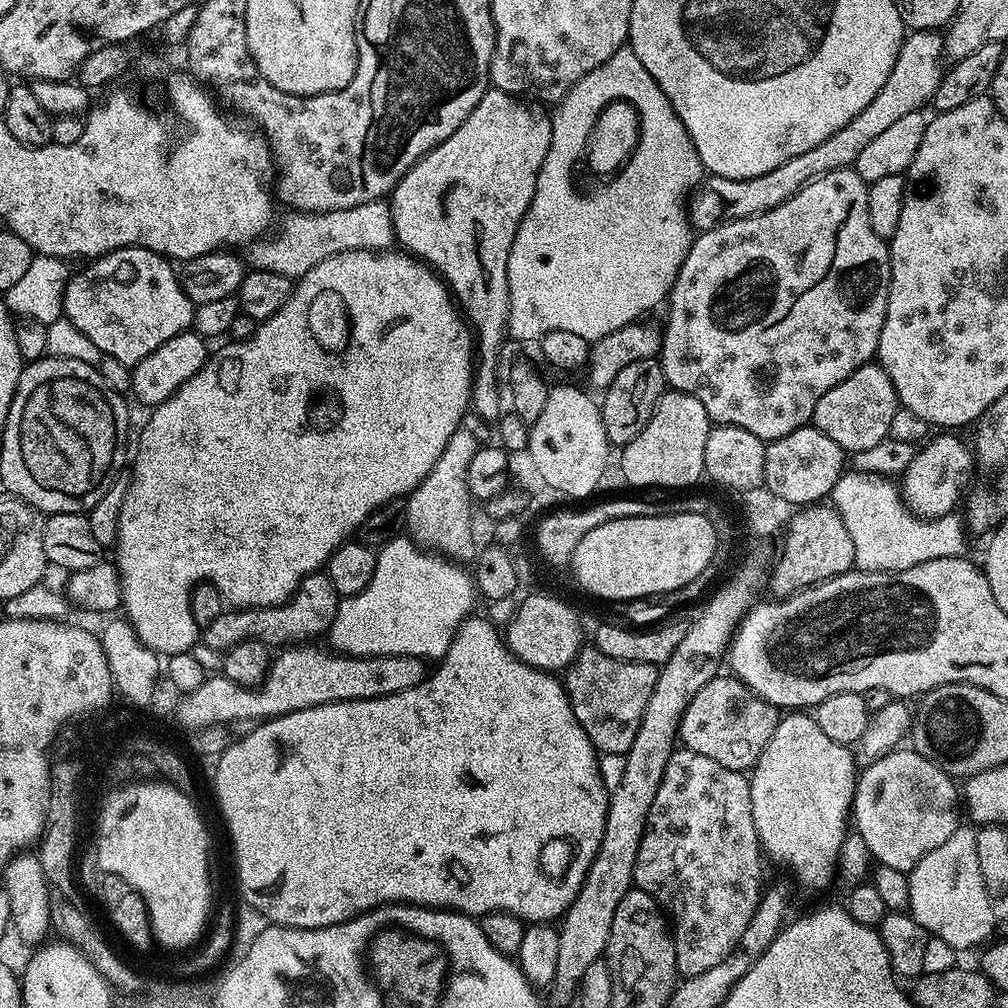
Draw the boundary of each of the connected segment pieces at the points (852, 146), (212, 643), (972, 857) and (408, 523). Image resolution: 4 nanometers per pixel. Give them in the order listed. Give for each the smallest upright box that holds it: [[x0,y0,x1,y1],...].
[[688,31,945,233],[202,571,341,653],[907,827,998,950],[405,426,480,562]]

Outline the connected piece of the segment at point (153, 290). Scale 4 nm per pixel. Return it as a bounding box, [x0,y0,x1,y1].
[64,248,193,366]

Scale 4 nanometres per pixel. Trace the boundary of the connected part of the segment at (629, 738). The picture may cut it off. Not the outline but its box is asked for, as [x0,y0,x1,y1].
[566,646,658,756]

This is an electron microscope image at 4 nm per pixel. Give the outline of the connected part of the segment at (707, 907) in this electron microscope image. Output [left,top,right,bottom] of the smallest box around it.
[632,747,765,977]

